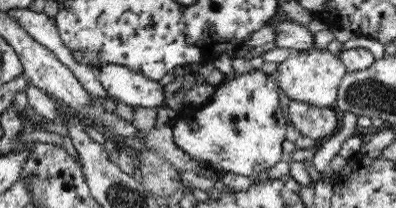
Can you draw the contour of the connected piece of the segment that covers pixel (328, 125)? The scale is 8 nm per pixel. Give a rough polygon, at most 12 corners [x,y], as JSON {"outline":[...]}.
{"outline":[[291,100],[290,121],[321,143],[340,119],[333,108]]}

